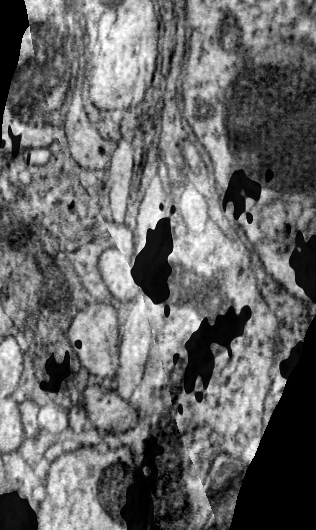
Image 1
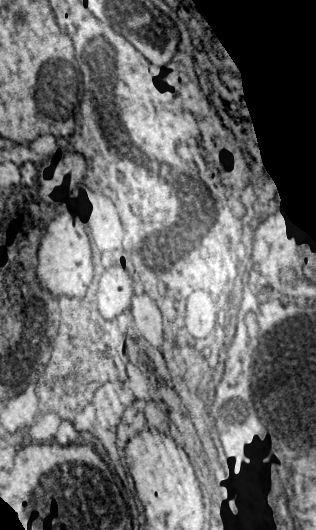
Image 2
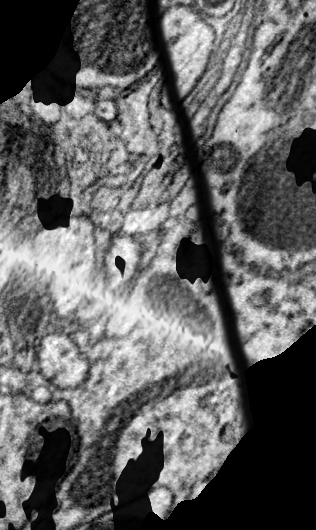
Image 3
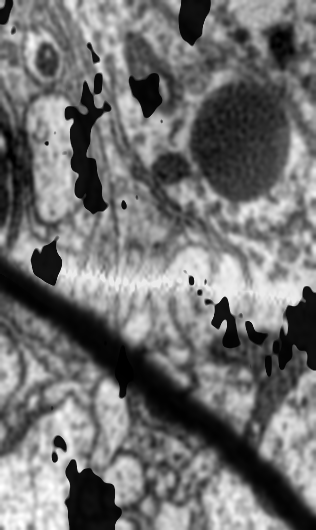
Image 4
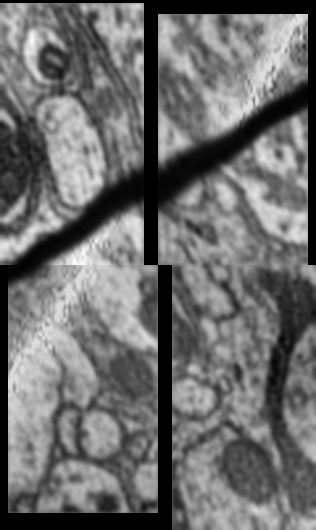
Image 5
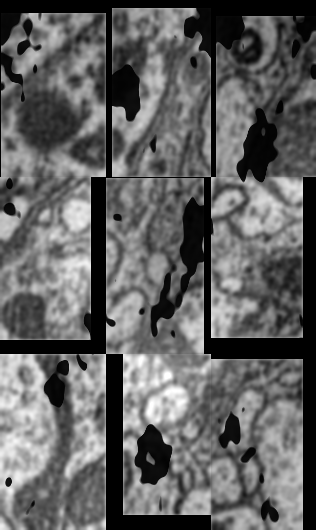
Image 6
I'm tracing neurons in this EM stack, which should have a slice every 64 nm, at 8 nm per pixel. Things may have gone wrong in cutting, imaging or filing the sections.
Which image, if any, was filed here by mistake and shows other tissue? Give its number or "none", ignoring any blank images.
none

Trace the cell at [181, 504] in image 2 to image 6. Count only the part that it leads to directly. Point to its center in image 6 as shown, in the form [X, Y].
[225, 129]

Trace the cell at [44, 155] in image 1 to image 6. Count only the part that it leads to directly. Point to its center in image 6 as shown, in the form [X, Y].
[228, 200]

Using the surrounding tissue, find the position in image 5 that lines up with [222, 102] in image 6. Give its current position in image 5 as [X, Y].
[80, 125]

